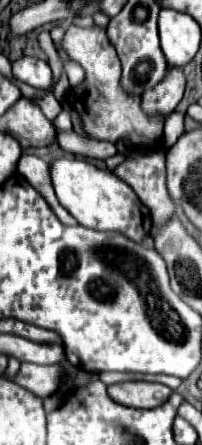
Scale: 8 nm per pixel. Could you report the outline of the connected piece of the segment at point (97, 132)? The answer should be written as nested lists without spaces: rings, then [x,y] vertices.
[[[70,25],[64,33],[62,49],[66,51],[68,59],[78,63],[86,73],[84,81],[76,87],[70,87],[68,91],[68,103],[78,113],[86,135],[90,135],[92,139],[112,143],[126,139],[138,151],[150,151],[158,147],[158,143],[162,141],[164,119],[160,115],[158,117],[146,115],[146,111],[140,105],[140,97],[126,93],[124,87],[120,85],[120,59],[106,35],[106,29],[98,25],[92,27]]]

